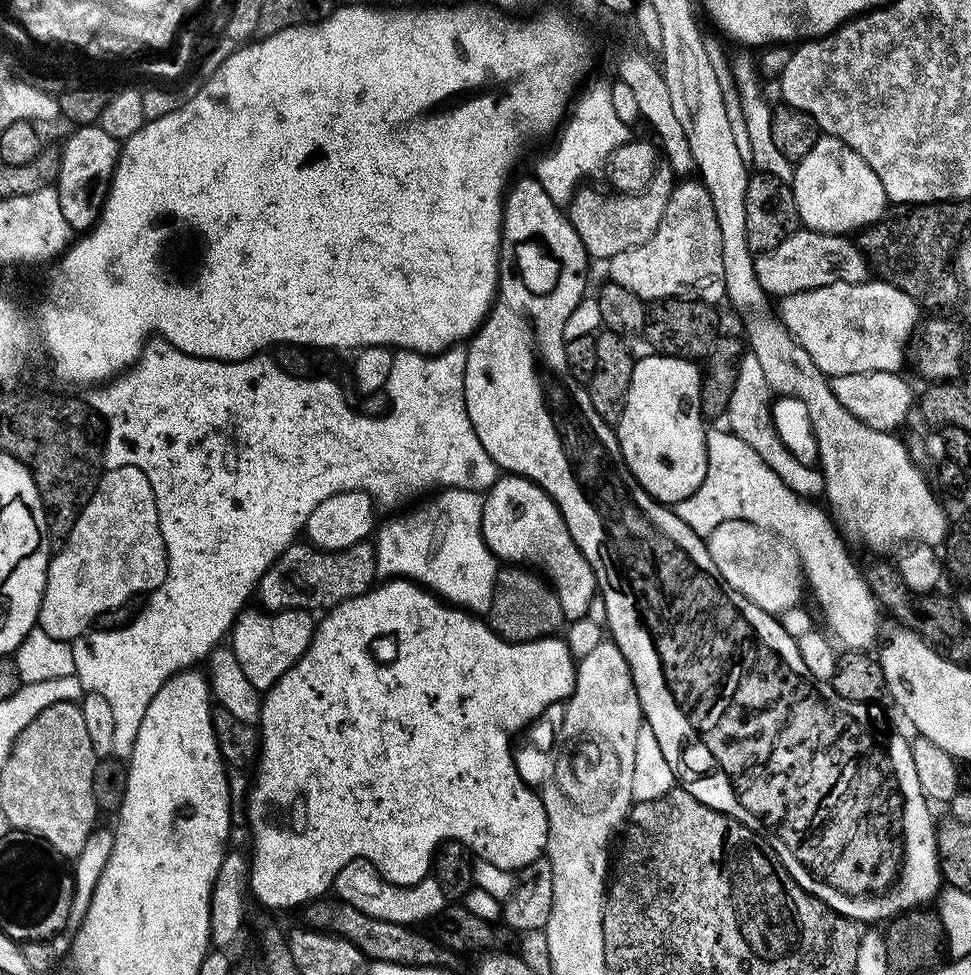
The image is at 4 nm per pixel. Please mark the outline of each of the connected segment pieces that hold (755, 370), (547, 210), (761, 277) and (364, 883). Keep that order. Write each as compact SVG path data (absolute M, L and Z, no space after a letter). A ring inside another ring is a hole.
M745 354L740 357L740 369L738 378L734 382L734 394L730 394L727 420L730 431L738 438L742 438L746 446L754 446L762 462L766 462L766 466L770 466L770 470L774 470L774 474L778 474L778 478L782 478L782 482L790 486L790 490L794 490L805 498L816 498L816 495L820 496L823 493L824 480L820 468L798 462L776 433L770 407L770 391L765 375L762 374L761 363L754 355Z
M528 174L528 176L522 177L521 180L519 178L513 179L504 198L504 225L502 226L502 234L500 235L500 280L496 283L496 299L492 301L492 309L489 310L484 323L480 325L480 328L476 331L476 335L471 337L470 343L467 345L468 357L466 358L466 374L464 375L464 401L466 402L466 414L474 426L474 434L478 434L478 442L482 442L482 447L486 450L486 454L490 454L490 458L496 463L497 469L503 470L505 473L511 474L516 478L531 480L547 499L549 496L556 503L556 508L560 511L561 516L559 516L559 519L562 521L562 524L562 519L564 519L564 524L568 527L565 528L566 534L570 538L574 538L578 550L584 555L586 562L592 568L592 573L596 576L599 599L601 601L604 599L605 617L603 616L603 619L606 621L606 632L612 643L622 650L622 654L630 666L640 709L644 712L643 723L650 730L654 730L654 738L658 738L658 747L662 749L666 762L670 762L670 770L675 774L677 781L679 781L684 789L690 794L694 794L694 798L698 798L698 802L710 806L714 811L726 814L730 818L742 822L748 828L763 830L769 837L777 836L784 844L777 843L775 845L776 853L782 862L782 866L786 866L786 870L792 875L794 882L803 886L810 885L808 882L812 883L810 885L811 891L819 900L826 902L826 906L830 906L838 914L857 921L861 925L875 925L872 924L875 920L888 922L899 916L902 912L911 912L919 909L921 906L927 905L924 904L927 900L935 901L942 888L940 859L936 853L937 825L934 823L934 820L932 824L932 812L928 809L930 801L925 796L922 786L918 786L918 774L914 771L914 758L912 757L912 746L909 737L907 735L904 737L900 732L891 732L880 720L871 720L868 717L868 712L870 712L869 705L850 702L850 698L842 698L842 694L838 694L838 690L834 690L834 686L829 681L819 680L818 678L814 678L814 674L810 674L810 669L806 667L806 662L802 662L802 654L798 654L796 638L791 637L790 634L786 634L786 630L780 625L779 619L773 613L754 606L754 602L750 602L750 598L746 598L741 592L734 590L734 586L730 586L730 582L726 582L726 578L722 578L722 574L718 574L718 566L714 566L714 558L710 558L710 550L708 549L705 537L694 534L694 530L690 530L690 526L686 526L686 522L682 522L682 518L678 518L675 510L669 507L669 505L659 504L648 495L648 491L641 484L637 484L631 470L623 463L624 459L620 453L620 443L616 437L613 425L606 423L598 414L598 410L594 410L594 402L590 402L587 387L570 374L570 370L566 366L564 327L566 326L566 318L570 318L570 314L574 311L574 306L578 306L578 302L584 299L586 295L584 287L588 284L588 264L590 265L590 257L588 251L582 246L582 238L578 238L574 226L562 211L561 205L554 203L550 198L550 194L546 194L546 190L542 190L542 186L536 181L535 175Z
M797 230L789 234L774 250L755 257L758 282L769 297L783 298L795 292L830 286L837 280L861 284L870 276L870 261L859 243L852 244L847 235L831 232Z
M351 860L338 870L334 892L341 900L345 900L354 910L362 910L362 914L370 914L370 918L378 918L382 922L398 922L409 926L420 926L423 920L431 921L439 917L440 911L446 907L442 894L442 886L434 878L429 878L402 886L392 884L368 860ZM337 892L337 893L336 893ZM432 916L432 917L431 917Z

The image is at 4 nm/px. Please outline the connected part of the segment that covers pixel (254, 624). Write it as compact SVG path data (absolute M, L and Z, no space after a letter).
M259 610L260 612L241 611L236 617L236 623L230 633L230 647L238 658L238 663L246 673L246 679L254 687L267 690L302 658L302 654L308 650L314 631L314 620L304 610L285 610L273 612L271 610Z

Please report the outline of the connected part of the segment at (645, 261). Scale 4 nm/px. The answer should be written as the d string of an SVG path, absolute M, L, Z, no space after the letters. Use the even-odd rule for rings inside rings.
M684 178L684 180L673 187L672 193L668 196L668 205L666 210L662 214L662 222L658 222L658 230L652 237L645 242L640 244L636 248L630 250L622 250L622 254L614 254L611 260L607 261L606 268L608 268L607 279L611 283L617 284L618 286L626 286L626 290L634 290L634 294L638 294L646 302L653 300L670 300L673 298L691 298L694 300L704 300L707 304L715 305L716 300L723 301L725 299L724 280L723 280L723 266L722 266L722 233L721 227L718 226L717 215L714 212L714 203L711 201L711 196L707 192L704 185L699 179L688 180L692 178Z

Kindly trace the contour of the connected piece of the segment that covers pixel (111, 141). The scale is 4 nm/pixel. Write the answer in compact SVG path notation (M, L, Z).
M96 124L77 127L60 149L60 169L54 185L62 214L73 230L87 230L100 218L106 186L112 183L116 161L120 159L121 141L106 134Z

